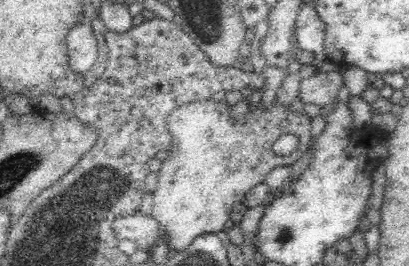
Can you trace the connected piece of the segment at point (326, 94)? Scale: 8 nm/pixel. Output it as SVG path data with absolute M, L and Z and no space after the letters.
M339 71L313 73L300 81L298 97L305 103L314 103L319 107L335 104L339 90L343 87L343 74Z

